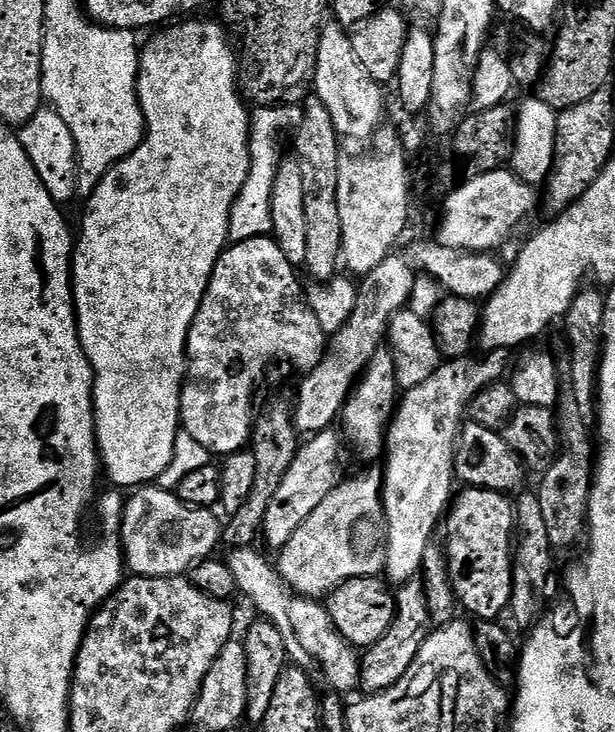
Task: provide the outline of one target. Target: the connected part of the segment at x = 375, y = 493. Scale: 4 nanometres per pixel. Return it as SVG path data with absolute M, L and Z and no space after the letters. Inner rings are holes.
M379 471L356 476L353 480L345 479L294 532L290 542L280 552L284 556L282 573L297 593L322 598L326 592L333 593L347 580L363 576L379 577L385 571L388 558L388 520L384 513L383 487L384 477ZM348 527L356 528L360 536L348 536L344 540L343 534L336 532L336 528ZM371 532L376 535L376 545L373 548L364 537Z

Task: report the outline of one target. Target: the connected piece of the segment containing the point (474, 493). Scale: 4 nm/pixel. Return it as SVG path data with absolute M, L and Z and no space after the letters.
M468 486L468 489L459 496L460 493L455 497L446 516L446 524L448 520L446 553L449 571L452 573L459 601L461 603L463 601L476 616L496 618L503 608L507 609L511 605L512 595L516 589L512 564L512 534L514 522L516 523L516 508L505 493L490 491L488 488L479 486Z

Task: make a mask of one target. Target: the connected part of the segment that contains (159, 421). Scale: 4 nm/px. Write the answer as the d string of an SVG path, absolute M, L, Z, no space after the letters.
M188 18L188 19L185 19L185 20L188 20L188 21L186 21L186 22L185 22L185 24L176 24L176 23L173 23L173 24L172 24L172 25L171 25L171 26L168 26L168 27L172 27L172 26L173 26L173 28L168 28L168 27L165 27L165 28L164 28L164 29L163 29L163 30L160 30L160 31L164 31L164 30L165 30L165 32L160 32L160 33L158 33L158 34L157 34L157 36L156 36L156 37L154 37L154 38L153 38L153 40L152 40L152 41L150 41L150 42L149 42L149 44L148 44L148 45L147 45L147 44L146 44L146 43L145 43L145 44L144 44L144 45L143 45L143 48L142 48L142 51L141 51L141 54L140 54L140 74L139 74L139 76L138 76L138 77L137 77L137 83L136 83L136 94L137 94L137 96L139 96L139 98L140 98L140 108L141 108L141 109L142 109L142 110L143 110L143 111L144 111L144 123L145 123L145 125L146 125L146 131L145 131L145 134L144 134L144 141L143 141L143 142L142 142L142 143L141 143L141 144L138 144L138 145L137 145L137 146L136 146L136 148L135 148L135 150L134 150L134 151L133 151L133 152L129 152L129 153L127 153L127 155L125 155L125 156L124 156L124 157L123 157L123 158L120 158L120 159L124 159L124 160L120 160L120 161L118 161L118 162L117 162L117 164L116 164L116 165L114 165L114 166L113 166L113 168L112 168L112 169L110 169L110 170L109 170L109 172L108 172L108 173L106 173L106 174L105 174L105 176L104 176L104 177L102 177L102 178L101 178L101 180L100 180L100 185L98 185L98 186L97 186L97 188L96 188L96 189L94 189L94 190L93 190L93 192L92 192L92 197L90 197L90 198L89 198L89 200L88 200L88 213L86 213L86 214L85 214L85 216L84 216L84 221L82 221L82 222L81 222L81 224L80 224L80 232L79 232L79 228L78 228L78 243L77 243L77 244L76 244L76 245L75 245L75 248L74 248L74 259L73 259L73 261L72 261L72 290L73 290L73 293L74 293L74 295L75 295L75 297L76 297L76 322L77 322L77 324L79 324L79 326L80 326L80 340L81 340L81 342L82 342L82 343L83 343L83 346L84 346L84 351L85 351L85 352L86 352L86 353L87 353L87 355L88 355L88 360L89 360L89 361L91 361L91 363L92 363L92 368L93 368L93 371L94 371L94 372L95 372L95 373L96 373L96 386L95 386L95 389L94 389L94 411L95 411L95 414L96 414L96 435L97 435L97 443L98 443L98 450L99 450L99 452L100 452L100 454L101 454L101 455L102 455L102 462L103 462L103 465L104 465L104 468L105 468L105 471L106 471L106 476L109 476L109 478L110 478L110 479L112 479L112 480L113 480L113 482L114 482L114 483L116 483L116 484L117 484L117 486L118 486L118 487L120 487L120 488L130 488L130 489L129 489L129 490L136 490L136 489L138 489L138 488L140 488L140 487L141 487L141 486L143 486L143 485L151 485L151 484L152 484L152 483L153 483L153 482L156 482L156 481L159 481L159 480L160 480L160 479L158 479L158 478L159 478L159 476L160 476L160 475L162 475L162 474L163 474L163 472L164 472L164 471L166 471L166 470L167 470L167 468L168 468L168 467L170 467L170 466L171 466L171 464L172 464L172 459L174 459L174 458L175 458L175 456L176 456L176 439L178 439L178 438L179 438L179 436L182 436L182 421L181 421L181 419L180 419L180 394L181 394L181 392L183 392L183 390L184 390L184 386L185 386L185 383L186 383L186 365L187 365L187 363L188 363L188 353L187 353L187 351L188 351L188 335L189 335L189 334L190 334L190 330L191 330L191 329L192 329L192 324L193 324L193 322L195 322L195 321L196 321L196 315L197 315L197 314L198 314L198 313L200 313L200 304L201 304L201 303L202 303L202 301L203 301L203 300L204 300L204 295L205 295L205 294L206 294L206 290L207 290L207 289L208 289L208 284L209 284L209 283L210 283L210 282L211 282L211 281L212 281L212 276L213 276L213 275L214 275L214 274L215 274L215 273L216 273L216 264L217 264L217 262L218 262L218 261L220 261L220 256L221 256L221 255L222 255L222 254L223 254L223 252L224 252L224 249L225 249L225 248L227 248L227 247L229 247L229 244L230 244L230 237L229 237L229 232L230 232L230 230L231 230L231 212L232 212L232 208L233 208L233 207L234 207L234 206L235 206L235 204L236 204L236 200L237 200L237 199L238 199L238 198L239 198L239 196L240 196L240 195L241 195L241 194L242 194L242 190L243 190L243 187L244 187L244 186L246 186L246 184L247 184L247 180L248 180L248 176L249 176L249 175L250 175L250 174L251 174L251 170L252 170L252 158L251 158L251 142L250 142L250 140L249 140L249 136L250 136L250 134L251 134L251 122L250 122L250 120L249 120L249 117L250 117L250 108L249 108L249 106L248 106L248 107L247 107L247 106L246 106L246 105L244 105L244 100L245 100L245 97L244 97L244 96L243 96L243 95L242 95L242 88L241 88L241 85L240 85L240 88L239 88L239 86L238 86L238 85L236 85L236 75L238 75L238 74L239 74L239 72L240 72L240 75L241 75L241 72L242 72L242 68L239 68L239 66L238 66L238 65L236 65L236 52L235 52L235 50L234 50L234 49L232 49L232 44L231 44L231 42L230 42L230 41L228 41L228 32L227 32L227 30L228 30L228 31L229 31L229 29L228 29L228 28L227 28L227 27L225 27L225 25L224 25L224 24L223 24L223 23L220 23L220 24L221 24L221 25L220 25L220 24L215 24L215 22L214 22L214 21L212 21L212 20L192 20L192 19L196 19L196 18Z

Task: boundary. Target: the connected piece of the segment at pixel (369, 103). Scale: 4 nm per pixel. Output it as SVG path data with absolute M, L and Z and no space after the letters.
M329 23L320 34L314 92L330 112L339 135L364 142L368 140L367 136L375 137L381 131L379 128L384 120L385 89L358 60L351 35L342 30L339 23L332 23Z

